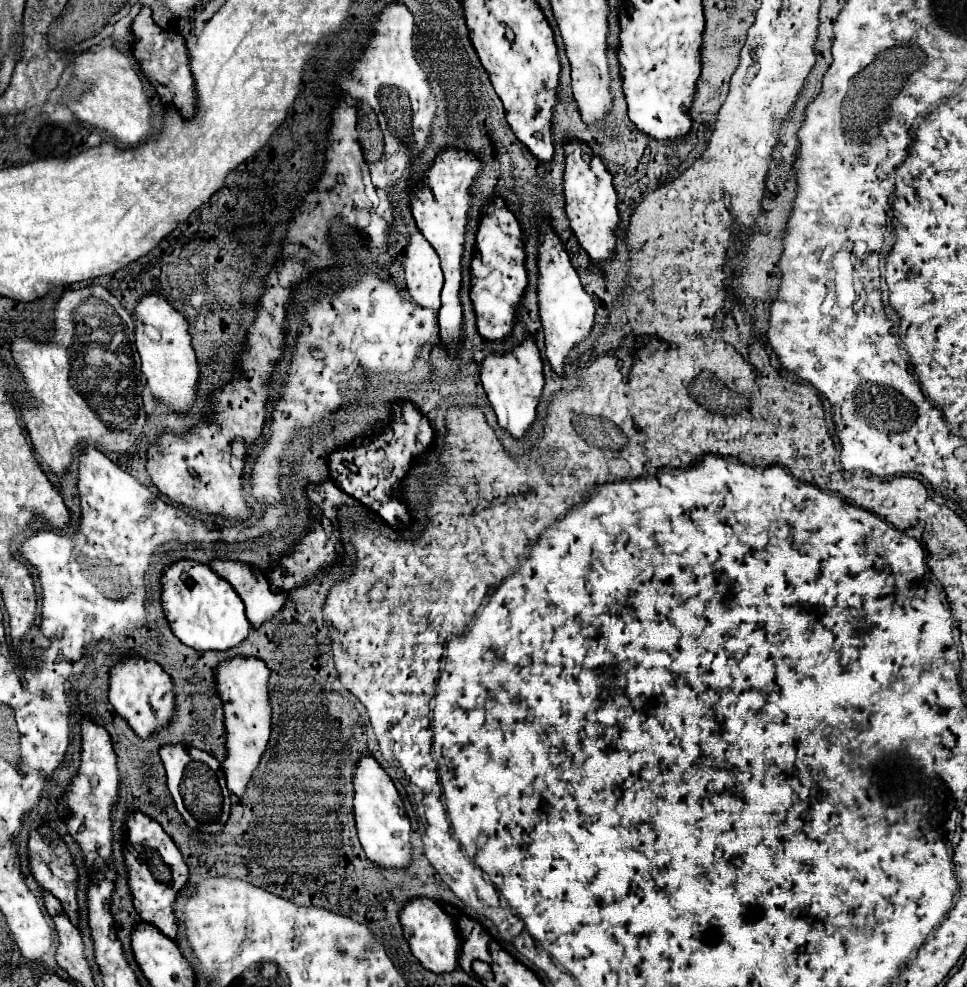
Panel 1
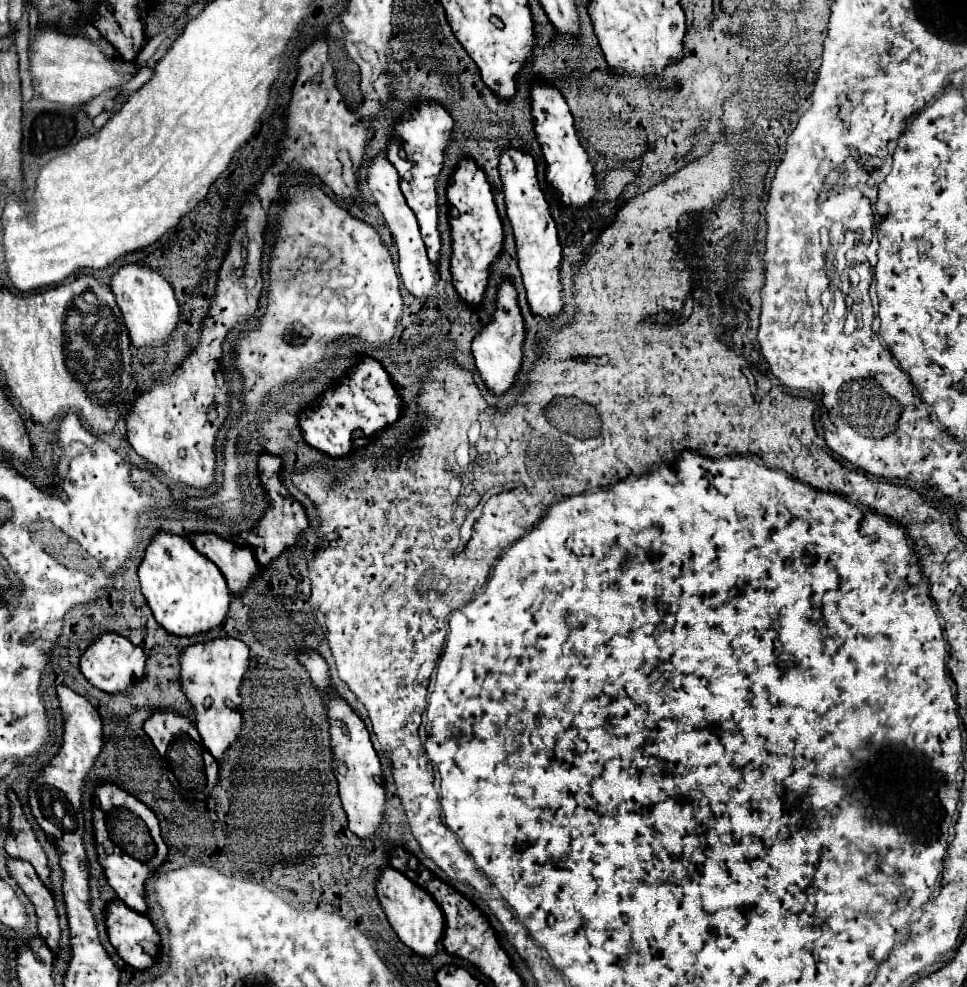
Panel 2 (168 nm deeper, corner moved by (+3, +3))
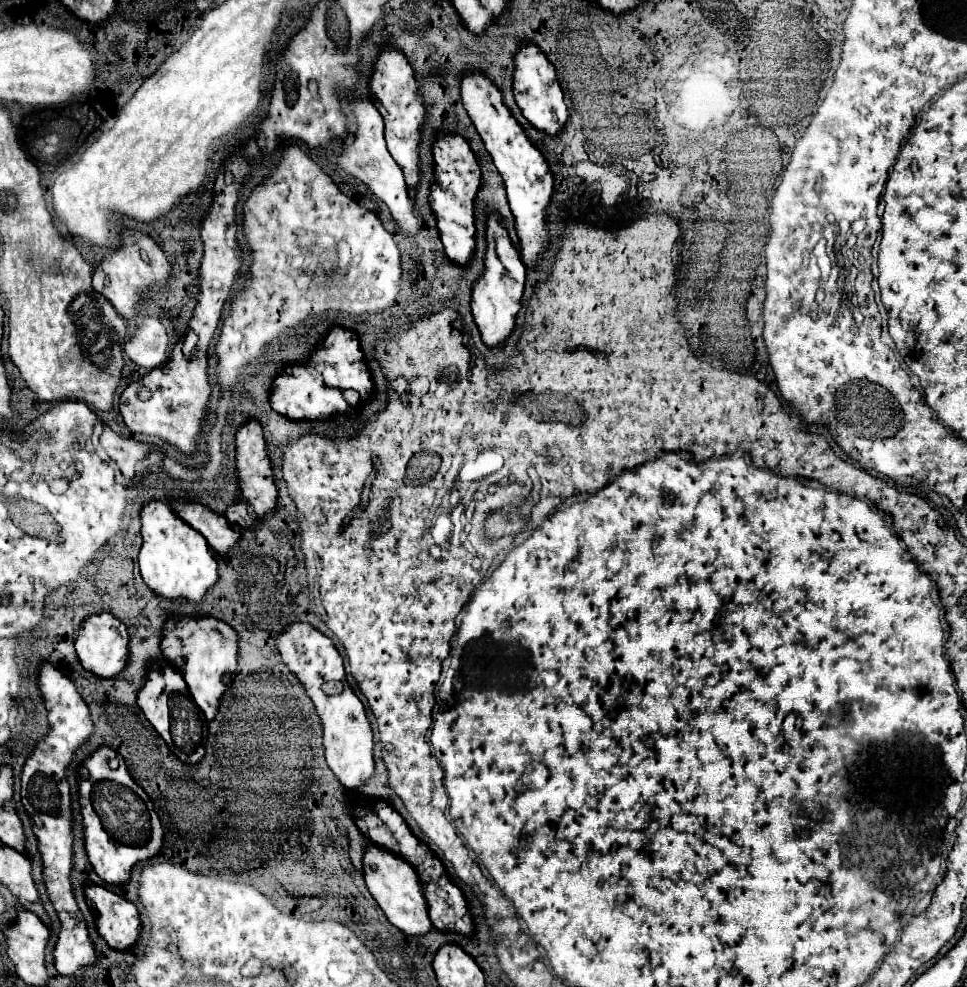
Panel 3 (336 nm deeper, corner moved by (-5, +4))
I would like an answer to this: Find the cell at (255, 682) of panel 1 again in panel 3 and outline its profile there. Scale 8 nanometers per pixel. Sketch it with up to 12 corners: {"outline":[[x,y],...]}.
{"outline":[[215,618],[165,624],[163,656],[207,722],[237,674],[239,636]]}

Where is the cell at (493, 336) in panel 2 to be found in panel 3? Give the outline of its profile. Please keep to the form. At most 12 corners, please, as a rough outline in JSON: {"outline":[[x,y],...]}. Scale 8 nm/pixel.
{"outline":[[489,220],[473,320],[485,346],[505,346],[521,310],[525,266]]}

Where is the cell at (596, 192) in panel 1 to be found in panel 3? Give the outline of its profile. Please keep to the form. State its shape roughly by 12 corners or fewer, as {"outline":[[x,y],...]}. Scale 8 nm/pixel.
{"outline":[[521,46],[513,94],[537,130],[559,136],[569,108],[553,64]]}

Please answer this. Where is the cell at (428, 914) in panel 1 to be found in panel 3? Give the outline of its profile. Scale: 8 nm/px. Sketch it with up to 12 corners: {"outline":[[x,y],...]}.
{"outline":[[365,852],[365,884],[409,936],[433,930],[417,872],[393,852]]}

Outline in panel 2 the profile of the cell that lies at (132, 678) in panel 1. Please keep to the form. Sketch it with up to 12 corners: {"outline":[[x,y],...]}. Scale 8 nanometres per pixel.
{"outline":[[103,633],[79,659],[85,679],[117,693],[143,677],[145,653]]}

